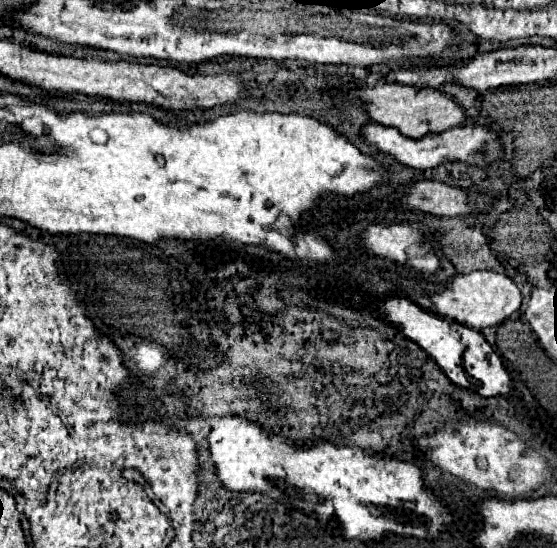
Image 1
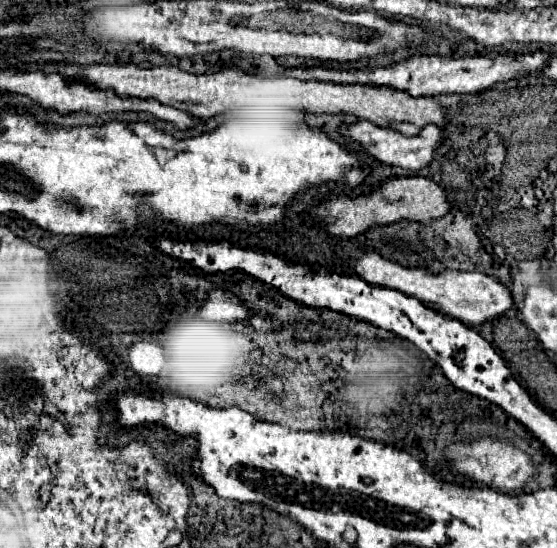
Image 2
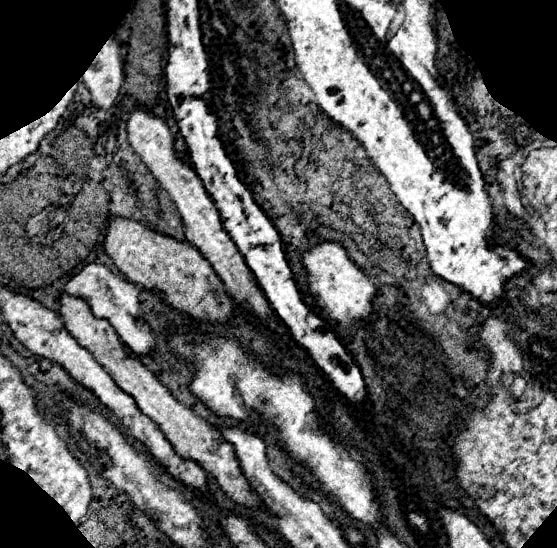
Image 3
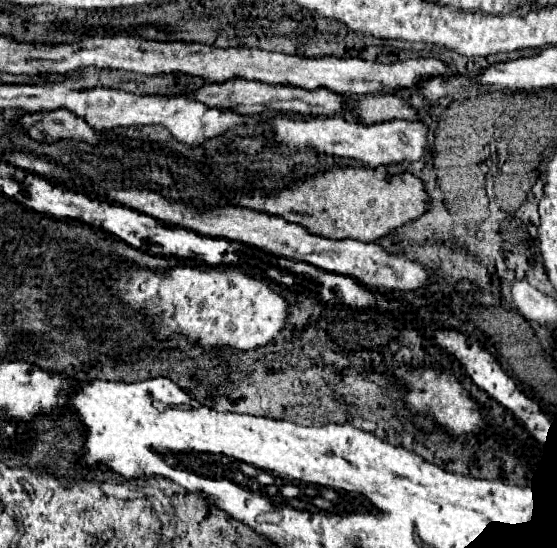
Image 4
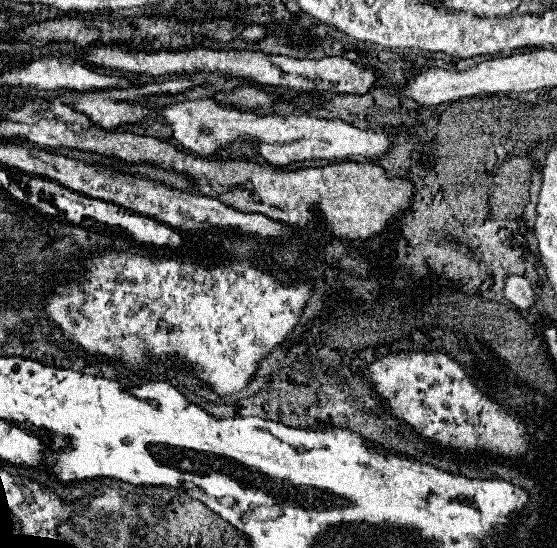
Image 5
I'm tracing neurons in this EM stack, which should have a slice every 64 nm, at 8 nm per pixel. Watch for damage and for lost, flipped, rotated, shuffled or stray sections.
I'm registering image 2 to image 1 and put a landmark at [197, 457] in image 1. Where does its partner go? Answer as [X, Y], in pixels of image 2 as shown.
[197, 457]

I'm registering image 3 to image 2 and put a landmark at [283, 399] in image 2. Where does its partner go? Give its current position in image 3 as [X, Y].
[357, 177]

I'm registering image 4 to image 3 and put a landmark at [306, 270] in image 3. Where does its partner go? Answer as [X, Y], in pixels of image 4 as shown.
[260, 295]

